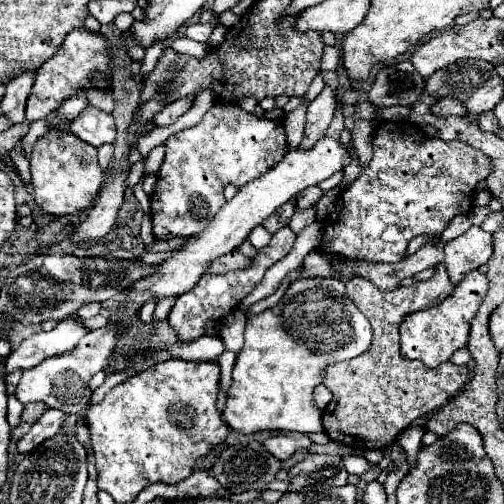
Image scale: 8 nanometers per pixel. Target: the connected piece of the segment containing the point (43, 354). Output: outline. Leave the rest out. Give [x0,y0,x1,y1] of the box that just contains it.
[4,317,88,375]

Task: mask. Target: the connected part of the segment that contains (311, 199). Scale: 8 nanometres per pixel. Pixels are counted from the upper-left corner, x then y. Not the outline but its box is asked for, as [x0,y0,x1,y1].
[292,185,323,209]

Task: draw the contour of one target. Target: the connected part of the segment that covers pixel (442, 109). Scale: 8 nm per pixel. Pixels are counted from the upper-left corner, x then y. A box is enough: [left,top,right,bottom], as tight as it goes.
[432,97,468,115]

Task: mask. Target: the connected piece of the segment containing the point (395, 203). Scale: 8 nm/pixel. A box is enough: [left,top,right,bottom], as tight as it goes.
[320,121,490,263]

